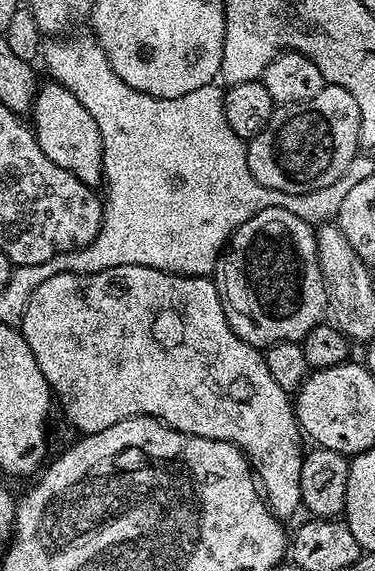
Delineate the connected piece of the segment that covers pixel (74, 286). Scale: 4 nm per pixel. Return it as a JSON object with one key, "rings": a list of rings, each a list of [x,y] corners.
{"rings":[[[117,266],[95,274],[57,274],[44,280],[44,284],[40,284],[36,292],[32,292],[26,311],[22,313],[20,329],[24,340],[28,340],[28,348],[32,348],[32,356],[36,356],[36,364],[40,364],[40,372],[44,372],[44,380],[50,385],[57,405],[59,402],[67,420],[76,429],[82,430],[78,432],[83,435],[104,432],[104,428],[112,428],[112,424],[120,420],[145,414],[148,418],[157,418],[165,426],[170,426],[181,434],[230,442],[234,446],[239,446],[246,455],[270,509],[279,519],[286,520],[294,509],[299,509],[301,503],[300,476],[304,457],[304,449],[302,450],[304,435],[298,424],[298,416],[294,413],[294,402],[288,391],[280,388],[276,380],[272,380],[272,372],[268,372],[265,353],[259,347],[250,346],[244,340],[240,340],[240,336],[232,332],[224,316],[219,283],[210,281],[214,280],[206,276],[165,274],[163,270],[147,266]]]}

